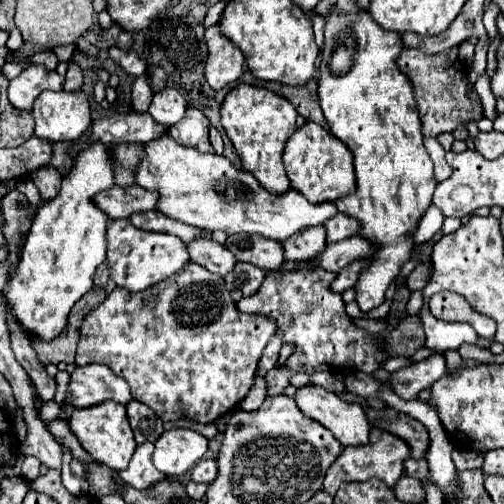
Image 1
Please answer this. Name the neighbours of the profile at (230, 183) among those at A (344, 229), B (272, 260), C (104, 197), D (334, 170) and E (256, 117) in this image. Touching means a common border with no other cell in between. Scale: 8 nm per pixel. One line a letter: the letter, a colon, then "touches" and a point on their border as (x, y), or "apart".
A: touches (331, 218)
B: touches (256, 234)
C: touches (151, 189)
D: touches (309, 200)
E: touches (262, 185)

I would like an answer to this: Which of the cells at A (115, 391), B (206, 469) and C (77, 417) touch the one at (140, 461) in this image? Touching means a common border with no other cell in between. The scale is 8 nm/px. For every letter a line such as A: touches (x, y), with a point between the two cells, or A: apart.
A: apart
B: apart
C: touches (130, 459)

